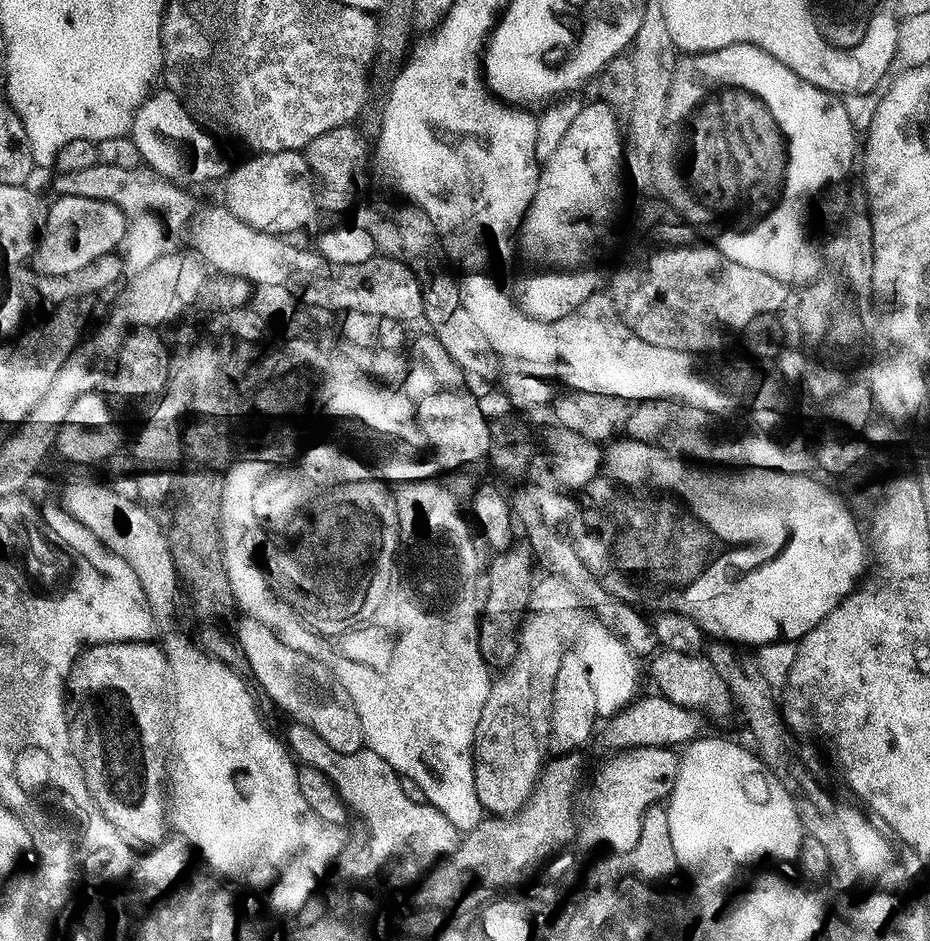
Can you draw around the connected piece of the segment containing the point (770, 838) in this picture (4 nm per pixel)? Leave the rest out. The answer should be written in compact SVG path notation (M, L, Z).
M705 735L703 738L691 741L683 749L682 755L679 757L679 768L677 776L673 784L673 788L669 794L666 804L665 814L667 816L667 832L670 840L671 849L674 850L677 865L691 874L694 878L697 888L702 892L716 892L726 885L742 868L752 866L762 860L789 860L795 859L800 849L801 839L797 837L800 832L800 826L795 819L795 803L793 795L789 794L781 786L781 783L771 775L768 768L762 763L755 751L743 748L740 744L735 744L732 740L719 740L716 736Z

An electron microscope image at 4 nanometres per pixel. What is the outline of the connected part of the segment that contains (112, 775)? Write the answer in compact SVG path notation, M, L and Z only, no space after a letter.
M127 640L85 648L72 664L66 685L70 746L82 766L85 784L110 826L136 846L156 846L166 836L166 756L160 753L160 743L166 740L164 692L166 696L168 679L168 659L159 643Z

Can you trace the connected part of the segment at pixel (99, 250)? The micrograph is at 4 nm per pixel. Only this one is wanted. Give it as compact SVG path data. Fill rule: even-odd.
M56 196L53 201L53 204L49 203L47 205L46 215L42 221L42 231L39 233L36 247L33 248L30 257L30 264L33 264L33 266L37 268L37 273L39 273L40 276L70 276L78 274L83 268L90 266L98 258L111 256L119 249L123 234L126 232L129 217L118 206L114 206L110 202L99 200L98 198L78 198L77 196Z

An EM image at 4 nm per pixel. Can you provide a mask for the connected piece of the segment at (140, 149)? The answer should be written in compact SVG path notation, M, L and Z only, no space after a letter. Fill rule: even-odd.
M156 90L145 98L132 116L130 141L147 167L181 186L193 186L203 180L219 181L230 171L230 164L224 161L222 153L208 152L207 134L174 93Z

